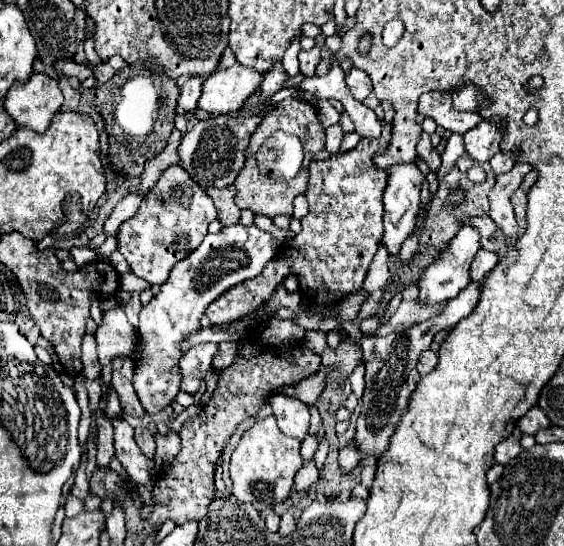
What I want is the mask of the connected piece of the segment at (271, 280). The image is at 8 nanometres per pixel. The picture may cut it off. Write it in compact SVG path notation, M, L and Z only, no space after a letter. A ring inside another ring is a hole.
M383 122L381 138L361 138L361 142L349 152L329 156L321 162L311 162L309 184L305 190L309 212L303 218L303 230L295 234L295 238L281 244L281 248L277 250L279 256L275 256L263 268L263 274L239 286L233 286L231 290L227 290L227 294L221 294L221 298L217 298L207 308L205 316L211 320L213 326L231 324L255 314L263 304L267 304L267 300L287 276L297 278L299 288L309 304L337 306L345 296L363 286L369 264L383 236L381 198L387 186L387 174L383 170L377 170L371 158L377 152L385 152L389 140L391 128L387 122Z

